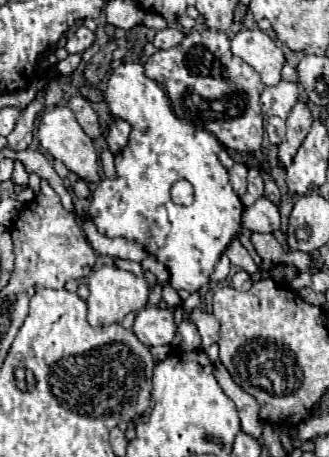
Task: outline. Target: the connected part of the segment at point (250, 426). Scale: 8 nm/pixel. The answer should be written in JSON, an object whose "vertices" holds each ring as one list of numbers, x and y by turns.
{"vertices":[[222,363,216,365,214,369,214,377,220,383,222,391,236,403,238,407,238,415,240,415,240,423,242,423,242,431,246,431,246,435,260,439,262,437,262,421,258,417,258,403,252,395,244,393,230,377,230,373,226,371,226,367]]}

